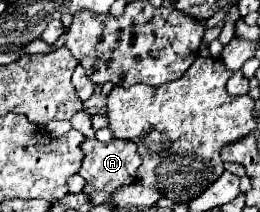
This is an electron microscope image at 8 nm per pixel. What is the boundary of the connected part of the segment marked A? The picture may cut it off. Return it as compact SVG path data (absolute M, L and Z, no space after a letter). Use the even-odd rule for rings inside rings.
M87 138L81 144L81 150L85 154L83 166L79 170L79 174L87 180L83 192L91 194L91 192L113 192L123 184L133 184L135 182L135 170L141 164L141 156L137 154L135 144L131 144L129 140L111 140L111 142L99 142L95 138Z

